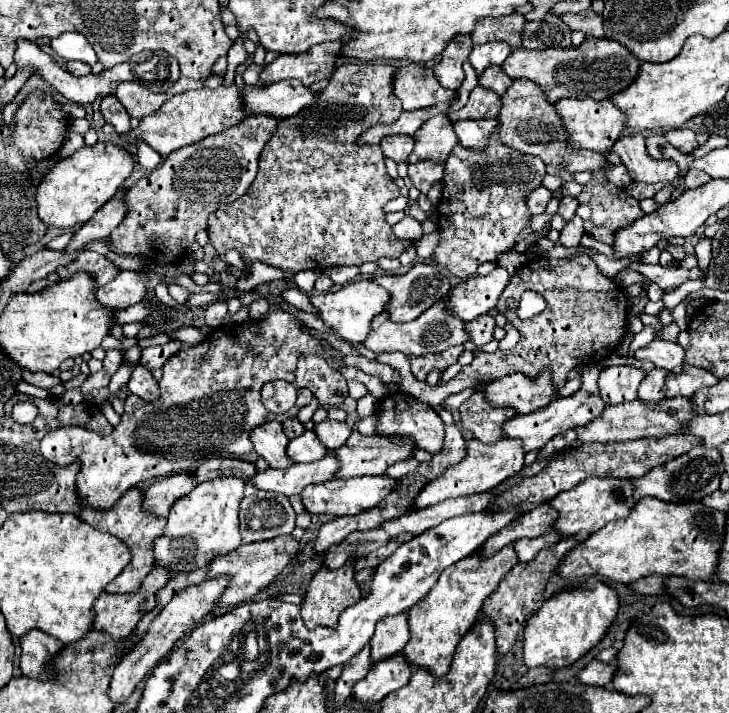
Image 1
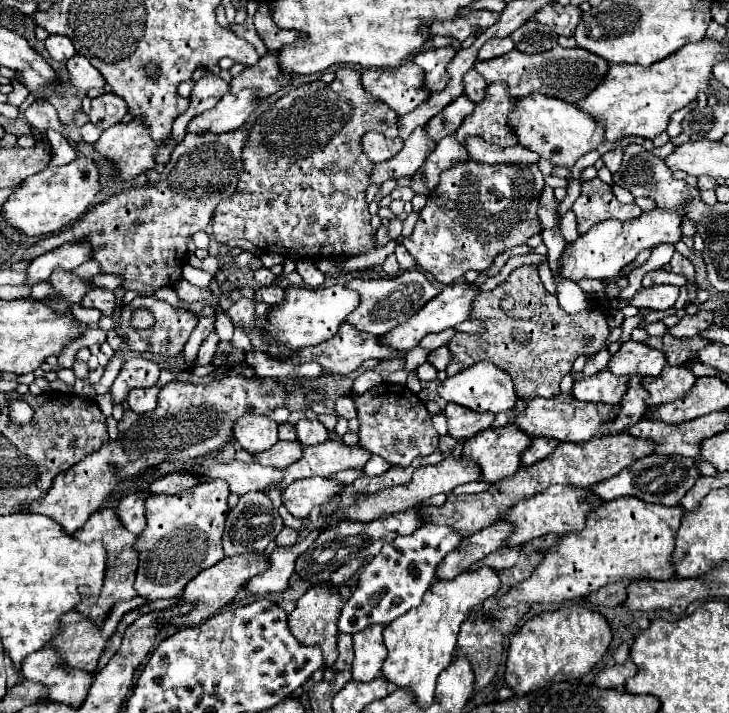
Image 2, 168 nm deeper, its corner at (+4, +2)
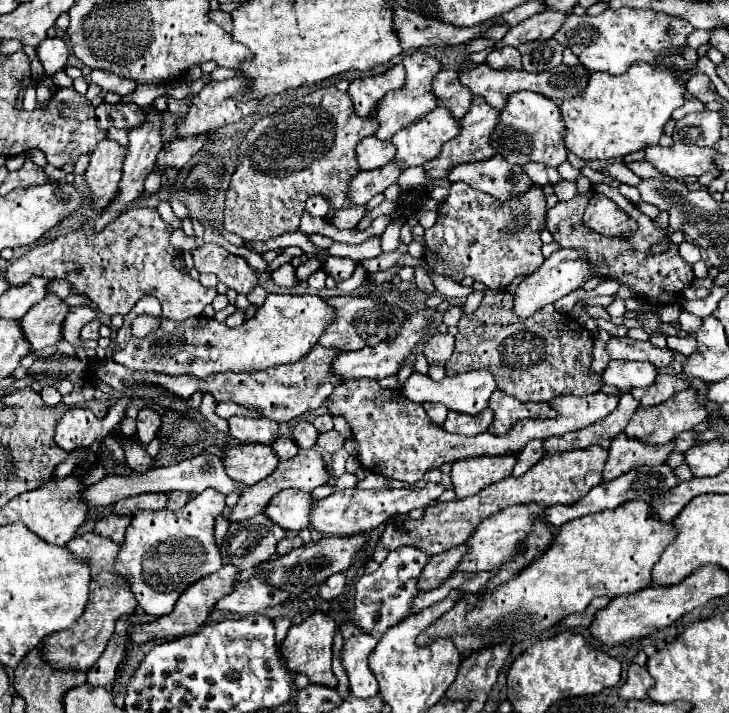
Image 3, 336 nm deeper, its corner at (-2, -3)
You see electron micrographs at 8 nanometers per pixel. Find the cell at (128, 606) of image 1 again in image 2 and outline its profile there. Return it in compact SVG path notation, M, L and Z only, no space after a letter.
M136 595L134 599L130 599L130 601L120 601L120 603L116 603L116 605L112 607L112 611L108 611L108 615L106 615L106 619L104 619L102 625L94 623L88 615L84 615L84 613L80 613L80 611L74 609L74 611L62 615L62 619L60 619L60 621L62 621L62 631L60 631L60 635L56 635L56 637L50 641L50 647L54 647L56 651L60 651L60 653L64 655L64 661L66 661L70 667L84 669L84 671L92 673L92 671L96 669L96 665L98 665L98 659L102 657L102 653L104 653L104 649L106 649L106 643L108 643L110 637L116 633L116 627L118 627L118 623L120 623L122 615L128 613L128 611L132 611L132 609L136 609L136 607L142 607L144 603L146 603L146 599L138 599L138 595Z

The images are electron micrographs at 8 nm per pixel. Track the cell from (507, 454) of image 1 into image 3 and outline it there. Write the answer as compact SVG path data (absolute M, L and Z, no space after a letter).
M426 484L424 488L412 490L412 488L400 488L400 490L336 490L324 500L318 500L310 508L310 526L318 532L324 532L328 536L352 536L370 532L376 526L390 520L394 514L408 514L414 508L428 506L432 500L436 500L444 492L442 484Z

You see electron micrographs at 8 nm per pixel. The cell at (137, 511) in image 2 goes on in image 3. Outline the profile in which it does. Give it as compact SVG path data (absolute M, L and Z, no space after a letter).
M108 514L108 516L104 516L102 520L96 522L96 526L94 526L92 532L110 538L110 540L114 540L116 544L122 544L122 540L124 540L124 532L126 532L128 524L130 524L130 518L128 518L128 516Z

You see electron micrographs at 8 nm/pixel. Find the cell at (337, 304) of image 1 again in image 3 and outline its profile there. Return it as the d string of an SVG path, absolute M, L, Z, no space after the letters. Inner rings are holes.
M268 294L254 318L244 320L240 326L228 328L226 324L196 316L192 320L168 320L162 316L162 306L156 298L144 296L128 316L124 316L122 328L114 336L112 360L130 368L164 374L192 374L206 378L214 372L256 372L280 364L292 364L306 356L318 342L324 328L332 322L332 308L320 296L296 296L296 294ZM148 314L160 318L156 332L136 338L130 330L136 316Z

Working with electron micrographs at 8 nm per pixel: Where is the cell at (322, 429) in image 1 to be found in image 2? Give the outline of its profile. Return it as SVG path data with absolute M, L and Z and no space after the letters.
M300 419L296 423L296 433L298 441L302 445L314 445L314 443L324 443L328 441L328 429L318 421L318 419Z

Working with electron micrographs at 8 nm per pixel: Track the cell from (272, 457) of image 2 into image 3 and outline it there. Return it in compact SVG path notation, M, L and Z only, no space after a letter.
M238 444L238 446L224 446L224 470L226 474L244 484L252 486L270 476L278 464L270 446L264 444Z

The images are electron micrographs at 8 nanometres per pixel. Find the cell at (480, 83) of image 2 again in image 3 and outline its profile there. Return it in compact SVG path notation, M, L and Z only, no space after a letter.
M440 70L432 80L432 90L438 96L440 106L448 108L452 112L452 116L456 116L456 120L460 120L460 116L464 116L468 112L472 92L460 84L458 72Z

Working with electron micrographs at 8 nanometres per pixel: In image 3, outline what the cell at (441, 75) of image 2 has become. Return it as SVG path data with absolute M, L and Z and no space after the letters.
M416 52L416 54L410 54L402 60L404 64L404 70L406 70L406 82L404 82L404 88L400 90L392 90L384 96L384 100L380 100L380 104L376 104L376 108L372 110L372 118L378 120L378 130L374 132L376 138L380 140L390 140L398 130L406 128L410 122L422 118L424 114L428 114L430 110L434 110L438 106L436 102L436 96L432 94L432 80L434 76L442 70L440 68L440 62L430 56L430 54L424 54L424 52Z

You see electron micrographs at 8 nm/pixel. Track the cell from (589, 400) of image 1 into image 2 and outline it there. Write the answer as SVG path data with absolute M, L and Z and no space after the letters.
M516 423L480 431L464 443L462 455L478 461L482 467L482 481L500 481L514 475L520 467L522 453L530 447L532 437L518 429Z

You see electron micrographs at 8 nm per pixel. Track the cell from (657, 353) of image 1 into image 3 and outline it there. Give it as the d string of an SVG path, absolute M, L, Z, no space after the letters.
M610 360L602 372L602 382L616 386L622 392L630 388L644 388L656 380L656 368L648 362L624 362Z

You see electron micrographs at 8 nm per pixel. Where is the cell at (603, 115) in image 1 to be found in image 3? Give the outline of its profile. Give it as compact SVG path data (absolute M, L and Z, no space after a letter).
M512 92L512 96L508 96L508 104L500 112L500 122L492 132L492 148L496 148L508 164L522 166L528 162L542 162L556 168L566 160L564 120L560 108L550 98L536 92Z

